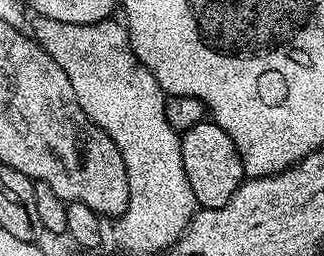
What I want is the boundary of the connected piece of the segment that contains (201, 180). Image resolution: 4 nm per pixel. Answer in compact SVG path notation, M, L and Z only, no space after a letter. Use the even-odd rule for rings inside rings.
M202 121L184 131L181 135L181 152L183 173L187 173L187 185L191 185L191 193L195 193L198 208L219 209L227 205L247 178L239 149L235 149L235 141L231 141L231 137L227 137L227 133L223 133L223 129L212 121Z

